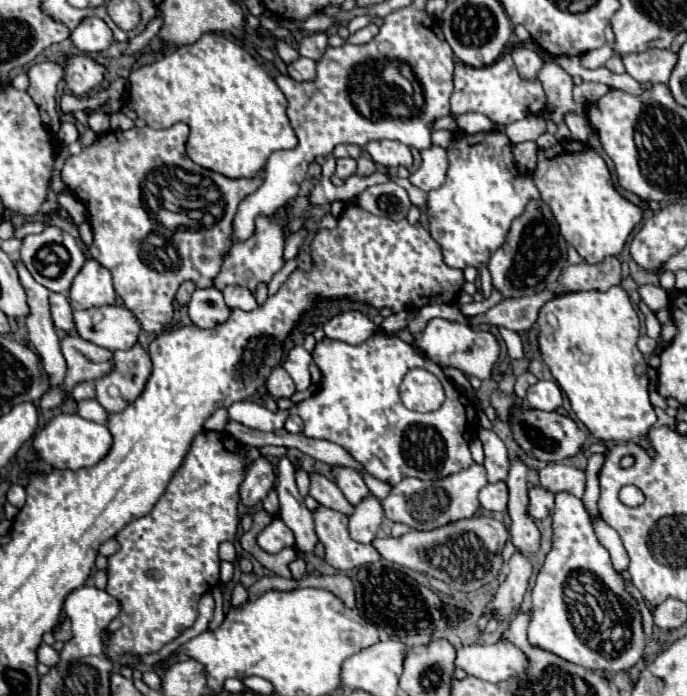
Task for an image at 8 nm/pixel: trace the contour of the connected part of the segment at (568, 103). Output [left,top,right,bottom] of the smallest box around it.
[541,61,585,141]

